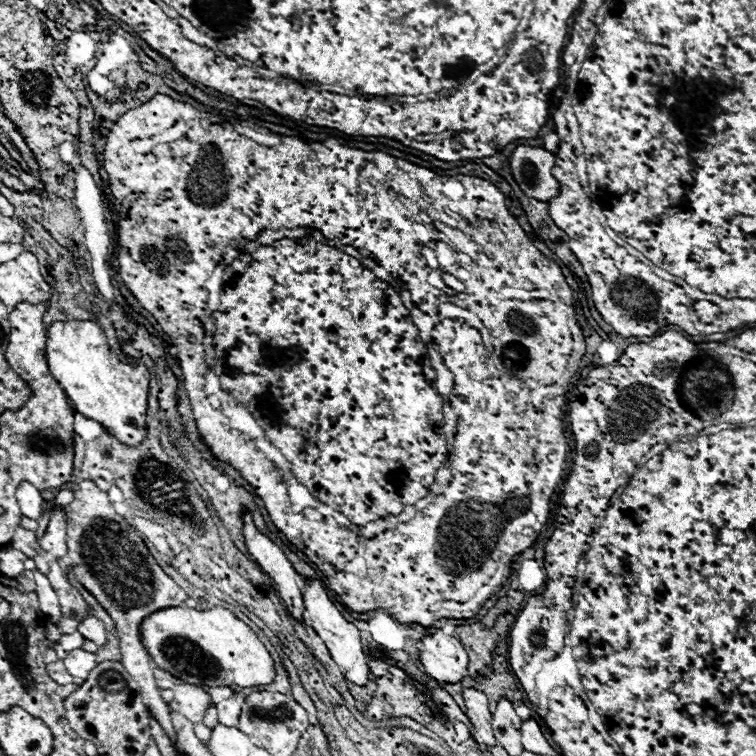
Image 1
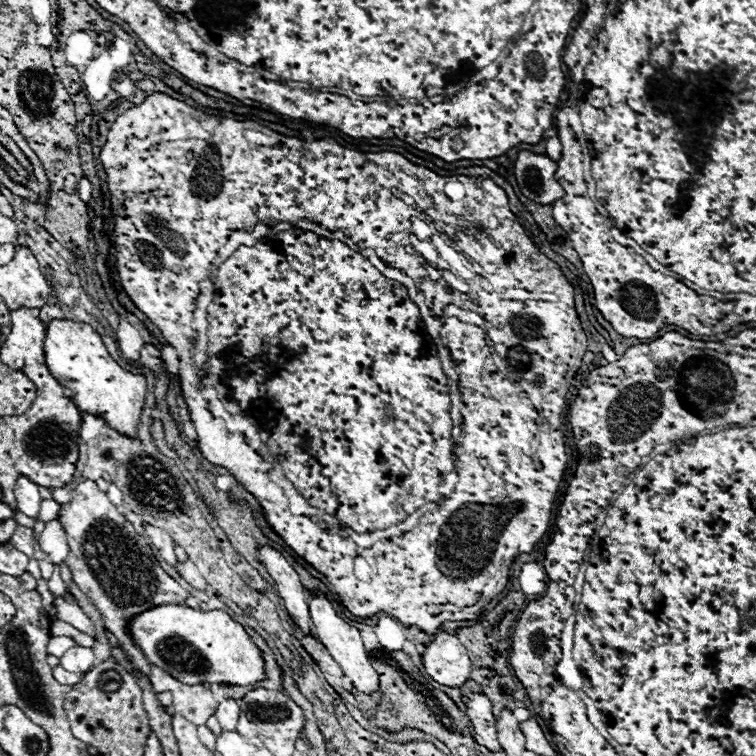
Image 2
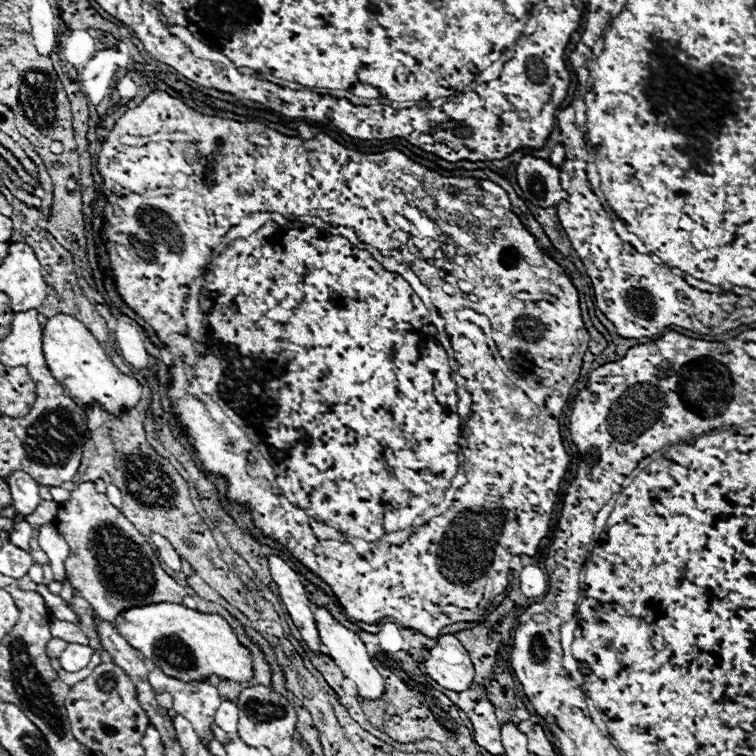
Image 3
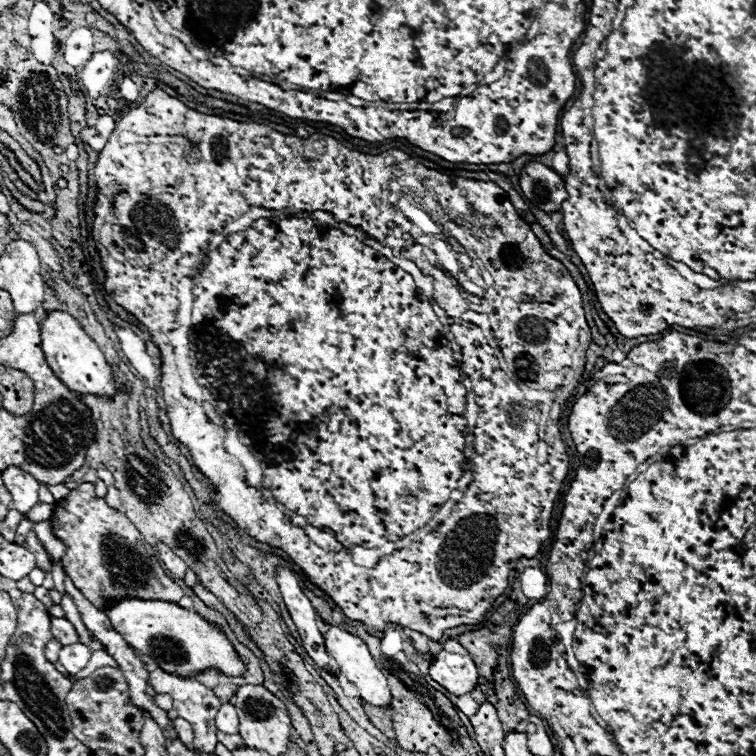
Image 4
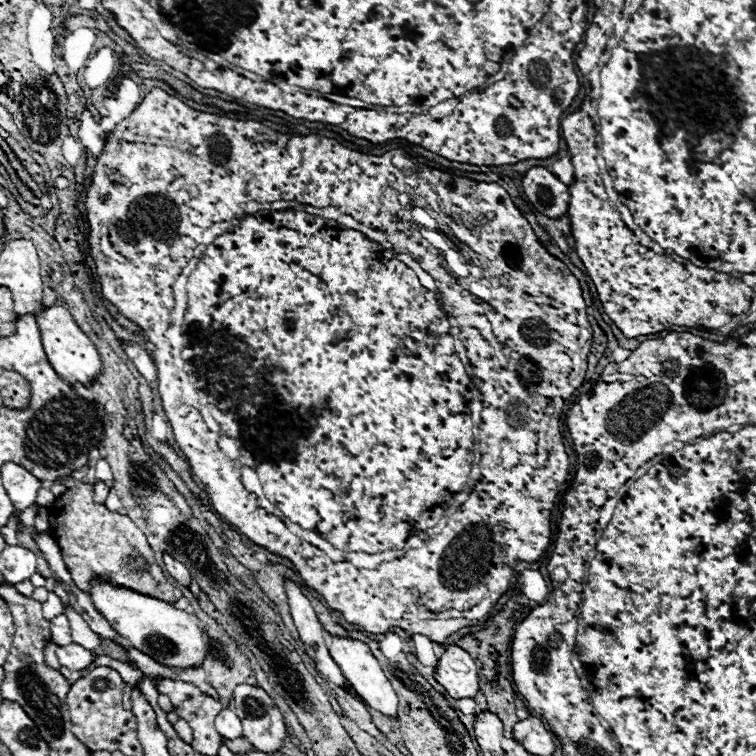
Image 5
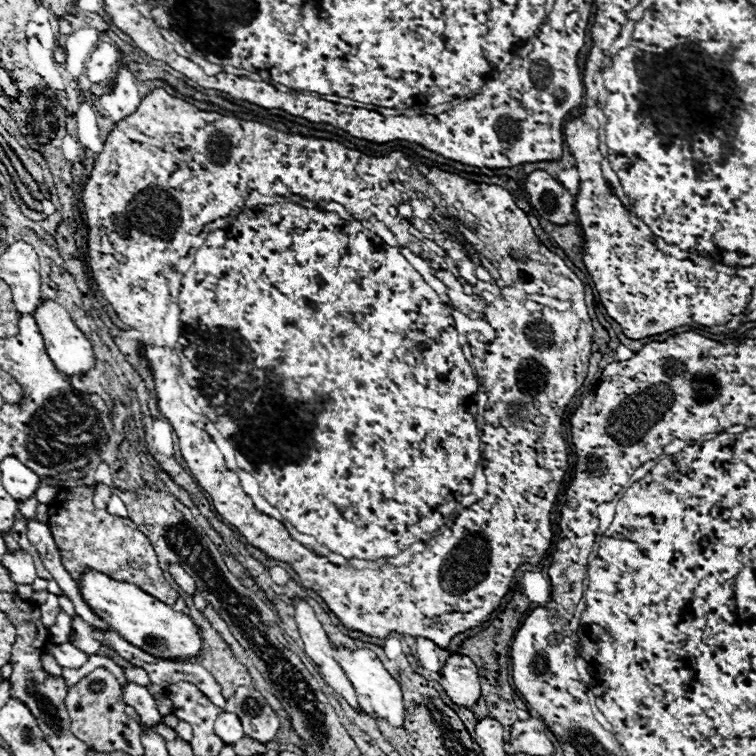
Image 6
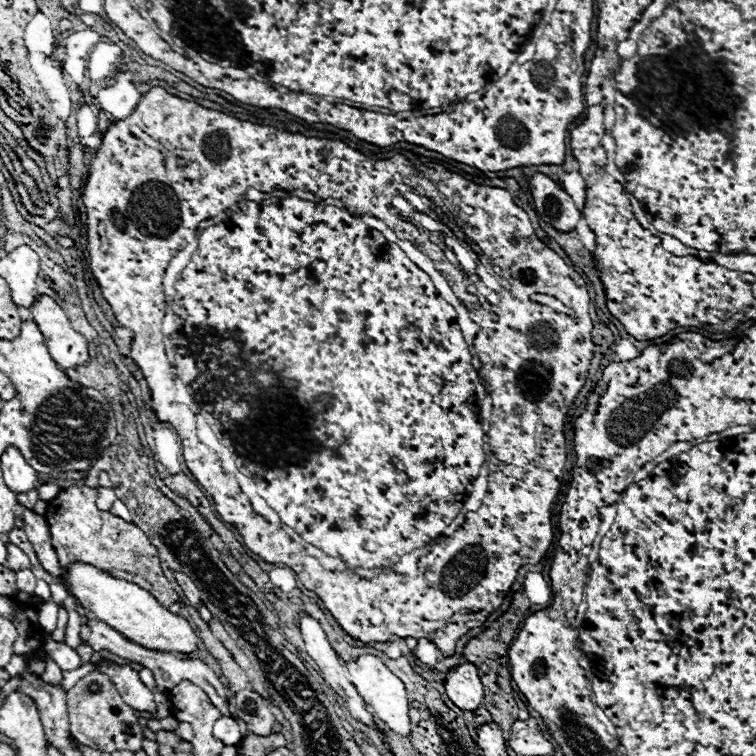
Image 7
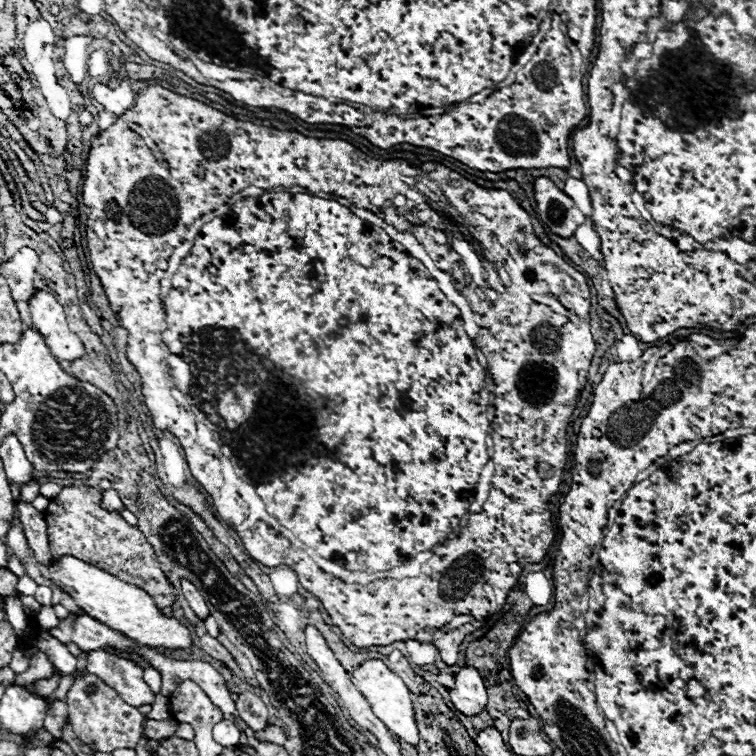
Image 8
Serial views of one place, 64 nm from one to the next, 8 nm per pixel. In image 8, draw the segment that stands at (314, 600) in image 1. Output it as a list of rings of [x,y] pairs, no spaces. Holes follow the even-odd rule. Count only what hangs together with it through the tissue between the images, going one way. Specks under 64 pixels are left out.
[[[364,660],[352,674],[352,684],[360,690],[360,694],[368,700],[372,706],[372,712],[386,724],[386,728],[400,740],[416,746],[418,744],[418,730],[414,722],[414,712],[412,712],[412,700],[406,684],[402,682],[400,676],[396,676],[392,670],[382,660]]]

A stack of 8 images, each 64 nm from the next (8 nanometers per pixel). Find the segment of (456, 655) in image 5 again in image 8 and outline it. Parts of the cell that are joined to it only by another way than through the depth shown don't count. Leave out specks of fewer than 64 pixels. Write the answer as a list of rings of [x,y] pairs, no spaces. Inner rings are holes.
[[[462,666],[458,674],[454,674],[454,688],[448,690],[450,692],[450,700],[452,704],[466,716],[476,716],[478,712],[482,712],[486,708],[486,702],[488,702],[488,694],[486,694],[486,686],[484,686],[484,680],[480,676],[480,672],[472,666]]]

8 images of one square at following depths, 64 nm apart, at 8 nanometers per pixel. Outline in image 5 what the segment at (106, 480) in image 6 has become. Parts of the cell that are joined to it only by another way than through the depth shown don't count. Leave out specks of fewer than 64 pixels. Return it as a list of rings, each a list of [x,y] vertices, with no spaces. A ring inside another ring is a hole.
[[[99,459],[97,461],[95,476],[97,480],[101,480],[109,487],[112,487],[114,478],[112,476],[111,468],[106,460]]]

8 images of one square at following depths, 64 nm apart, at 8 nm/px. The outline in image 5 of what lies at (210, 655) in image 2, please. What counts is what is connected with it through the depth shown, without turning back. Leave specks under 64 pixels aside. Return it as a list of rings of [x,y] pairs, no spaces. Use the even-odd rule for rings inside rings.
[[[102,580],[92,582],[92,602],[96,610],[116,628],[116,632],[126,638],[126,644],[144,652],[152,660],[168,668],[194,668],[202,666],[210,644],[204,640],[204,632],[198,628],[198,618],[184,610],[174,608],[174,604],[132,592],[128,588],[114,588]]]

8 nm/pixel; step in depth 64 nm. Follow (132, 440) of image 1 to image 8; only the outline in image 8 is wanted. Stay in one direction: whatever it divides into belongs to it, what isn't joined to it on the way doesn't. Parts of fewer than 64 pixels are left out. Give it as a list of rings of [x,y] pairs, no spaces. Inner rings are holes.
[[[38,290],[30,300],[30,314],[32,326],[44,336],[52,356],[58,362],[74,362],[84,356],[82,340],[68,328],[64,308],[52,294]]]

